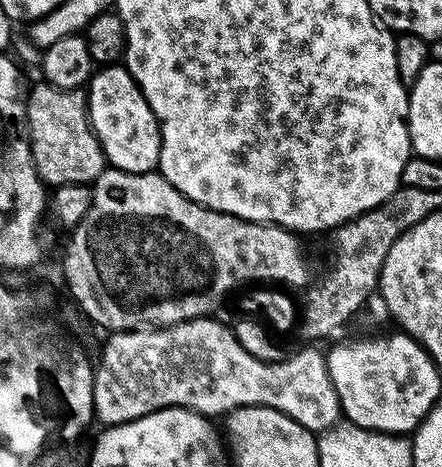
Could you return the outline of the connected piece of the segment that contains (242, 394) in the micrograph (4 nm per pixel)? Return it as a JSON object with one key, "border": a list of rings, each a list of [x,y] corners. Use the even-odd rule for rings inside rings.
{"border":[[[209,315],[199,317],[198,319],[190,319],[183,321],[177,325],[166,325],[163,327],[141,327],[138,329],[122,329],[112,331],[107,334],[108,342],[104,345],[104,350],[100,353],[100,362],[97,360],[94,365],[92,375],[92,411],[97,422],[101,421],[101,426],[121,425],[127,421],[138,419],[142,415],[150,415],[159,409],[193,409],[196,413],[203,413],[209,419],[216,419],[216,416],[227,415],[238,408],[244,407],[266,407],[274,408],[280,412],[284,412],[290,419],[296,420],[312,434],[319,435],[325,433],[328,429],[333,429],[341,420],[340,400],[338,399],[338,391],[334,391],[334,383],[330,379],[330,371],[328,370],[328,358],[323,352],[319,353],[319,348],[304,347],[308,349],[300,349],[297,353],[289,352],[280,361],[263,361],[262,359],[254,359],[254,355],[250,355],[250,351],[246,351],[246,347],[242,347],[242,343],[238,343],[235,332],[231,328],[228,329],[220,321],[215,321],[215,316]]]}

